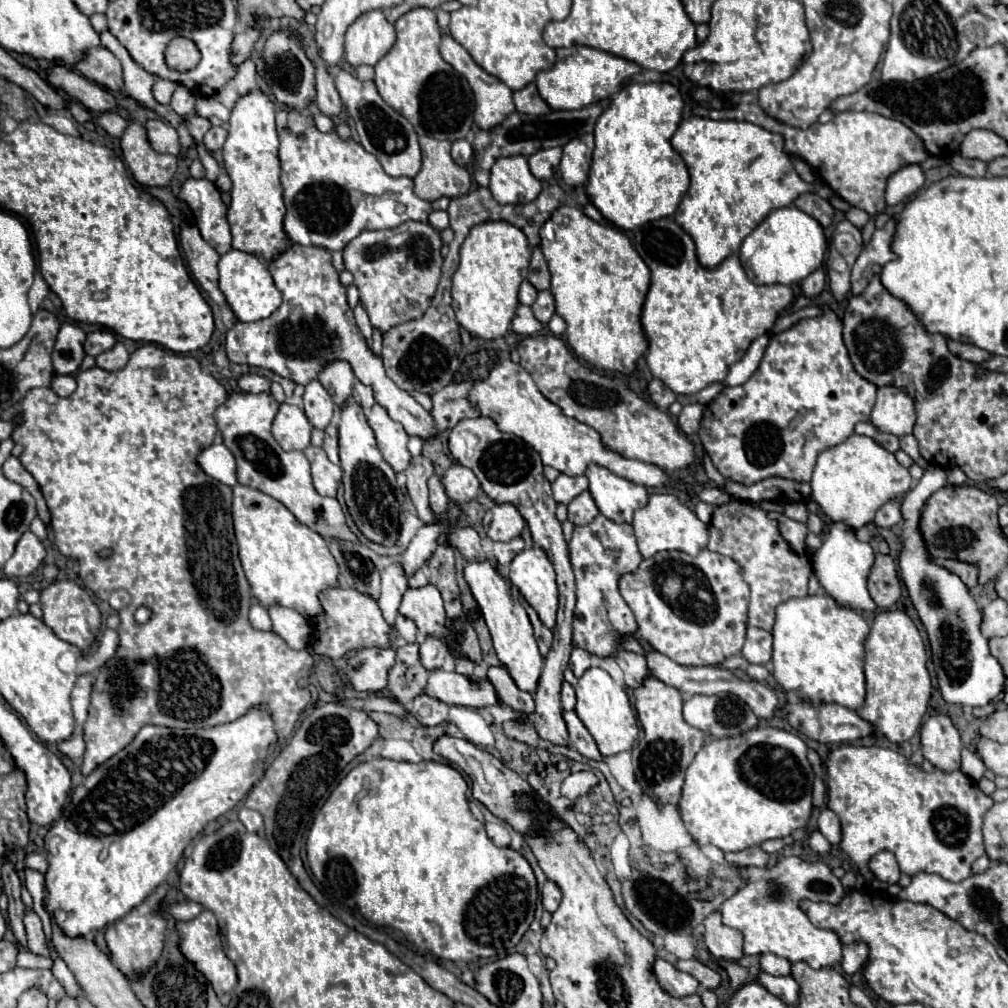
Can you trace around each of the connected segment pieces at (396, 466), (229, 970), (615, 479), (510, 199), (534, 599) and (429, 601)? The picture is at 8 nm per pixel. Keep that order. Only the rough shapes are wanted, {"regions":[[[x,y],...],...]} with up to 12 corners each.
{"regions":[[[382,406],[368,424],[396,474],[410,466],[408,434]],[[210,910],[178,922],[180,950],[216,994],[238,978]],[[602,466],[586,478],[598,510],[630,524],[648,490]],[[524,156],[498,158],[490,192],[500,204],[532,202],[542,182]],[[538,546],[510,564],[510,582],[554,628],[556,574]],[[434,584],[408,588],[398,612],[420,636],[444,638],[444,604]]]}

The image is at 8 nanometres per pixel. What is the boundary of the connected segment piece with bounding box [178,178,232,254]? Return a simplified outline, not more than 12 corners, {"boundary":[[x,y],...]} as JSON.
{"boundary":[[188,178],[180,200],[218,254],[230,250],[226,204],[206,178]]}

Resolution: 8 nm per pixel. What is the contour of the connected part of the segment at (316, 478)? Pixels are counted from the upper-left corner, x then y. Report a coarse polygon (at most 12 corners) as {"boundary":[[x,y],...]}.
{"boundary":[[308,446],[312,482],[320,496],[336,496],[342,468],[322,448]]}

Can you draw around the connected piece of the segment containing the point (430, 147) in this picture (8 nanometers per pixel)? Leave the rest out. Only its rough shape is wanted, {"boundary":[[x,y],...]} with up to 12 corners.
{"boundary":[[420,138],[414,192],[426,202],[468,194],[472,178],[450,142]]}

